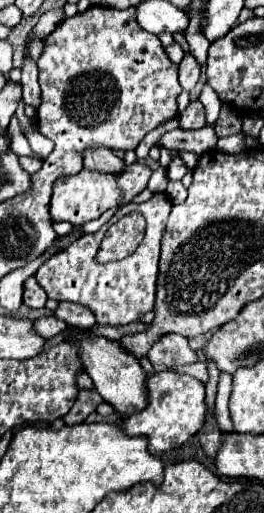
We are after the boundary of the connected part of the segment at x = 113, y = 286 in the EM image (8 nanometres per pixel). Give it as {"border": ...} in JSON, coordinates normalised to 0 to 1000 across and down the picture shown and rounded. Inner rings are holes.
{"border":[[[580,376],[580,384],[534,400],[511,400],[511,396],[466,400],[428,427],[451,427],[496,411],[534,411],[557,423],[557,450],[519,489],[443,513],[352,513],[405,442],[383,442],[367,454],[299,462],[246,489],[223,489],[193,505],[178,505],[133,532],[140,548],[155,552],[186,583],[307,591],[360,610],[367,634],[420,634],[420,637],[519,630],[534,614],[549,614],[557,606],[580,606],[587,559],[595,559],[587,552],[602,532],[610,462],[625,454],[633,423],[648,415],[648,392],[625,376]]]}

